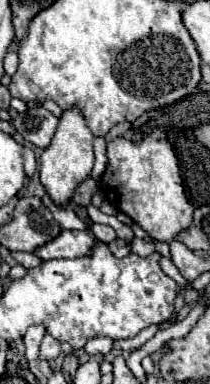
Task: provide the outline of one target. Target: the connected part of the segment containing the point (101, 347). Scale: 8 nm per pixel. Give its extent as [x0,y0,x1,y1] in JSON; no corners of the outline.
[85,337,113,355]

